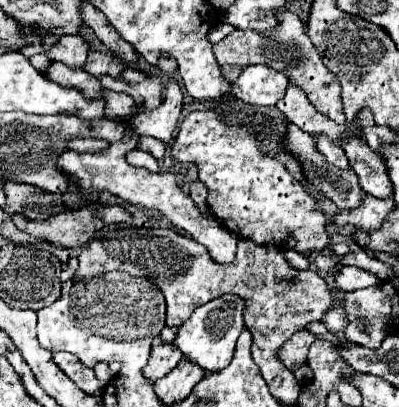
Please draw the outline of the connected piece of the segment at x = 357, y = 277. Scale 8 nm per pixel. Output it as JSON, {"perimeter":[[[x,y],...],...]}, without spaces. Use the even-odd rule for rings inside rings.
{"perimeter":[[[340,267],[334,277],[336,277],[336,289],[340,291],[356,291],[380,283],[378,275],[360,267]]]}

